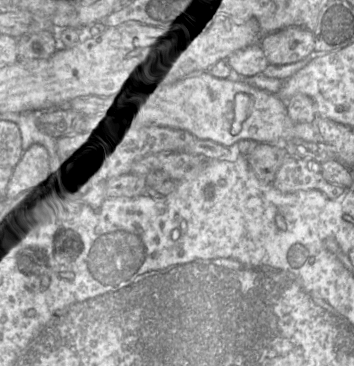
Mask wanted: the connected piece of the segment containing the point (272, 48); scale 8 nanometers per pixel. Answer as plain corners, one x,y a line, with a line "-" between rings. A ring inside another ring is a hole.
290,26
263,36
259,44
269,64
292,64
313,52
314,34
306,28

